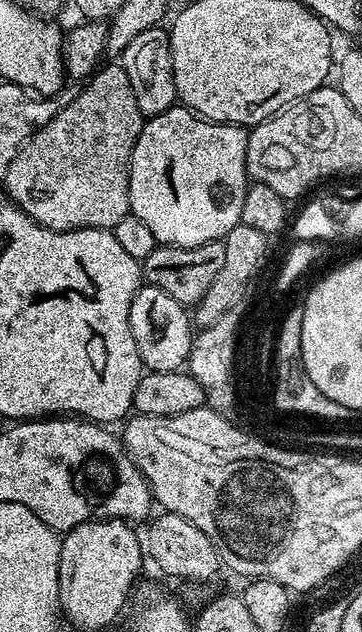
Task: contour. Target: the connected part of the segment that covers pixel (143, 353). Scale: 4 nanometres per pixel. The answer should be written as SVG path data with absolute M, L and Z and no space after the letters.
M145 285L137 291L128 311L128 329L130 329L132 341L136 346L138 359L147 371L175 372L187 363L192 351L192 324L189 315L187 318L185 312L187 311L183 305L177 304L172 298L152 285Z

